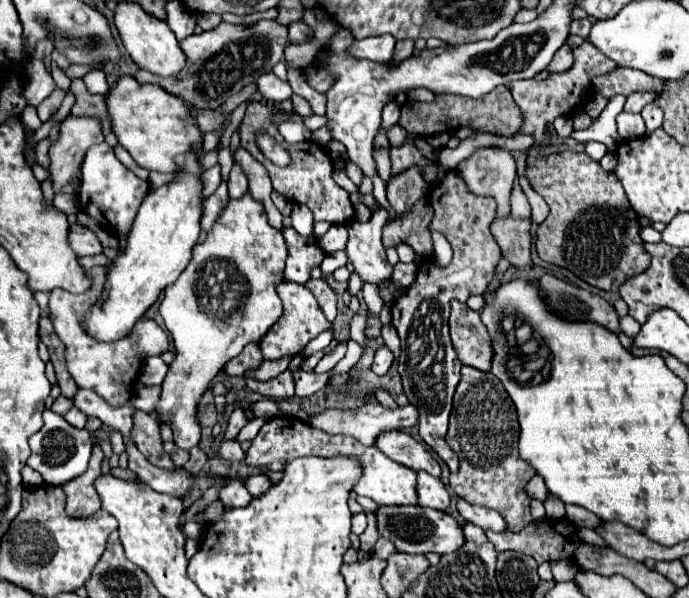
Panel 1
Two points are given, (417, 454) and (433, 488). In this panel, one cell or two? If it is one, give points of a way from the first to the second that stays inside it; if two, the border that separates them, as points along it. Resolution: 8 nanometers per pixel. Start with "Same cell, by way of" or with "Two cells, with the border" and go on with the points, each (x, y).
Two cells, with the border (417, 473), (424, 471), (440, 479)

